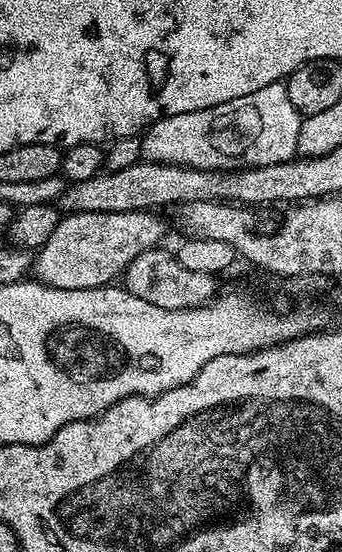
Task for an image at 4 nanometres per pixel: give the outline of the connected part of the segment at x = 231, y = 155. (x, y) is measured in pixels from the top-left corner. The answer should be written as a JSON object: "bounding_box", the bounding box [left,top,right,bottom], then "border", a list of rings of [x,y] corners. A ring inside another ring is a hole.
{"bounding_box":[141,82,301,171],"border":[[[284,82],[272,83],[247,97],[235,97],[235,101],[223,101],[211,109],[199,109],[195,113],[162,115],[150,123],[141,139],[141,154],[154,163],[170,163],[180,167],[197,167],[203,171],[240,171],[246,167],[262,167],[272,163],[285,163],[297,155],[297,142],[301,128],[301,112],[291,105]]]}

